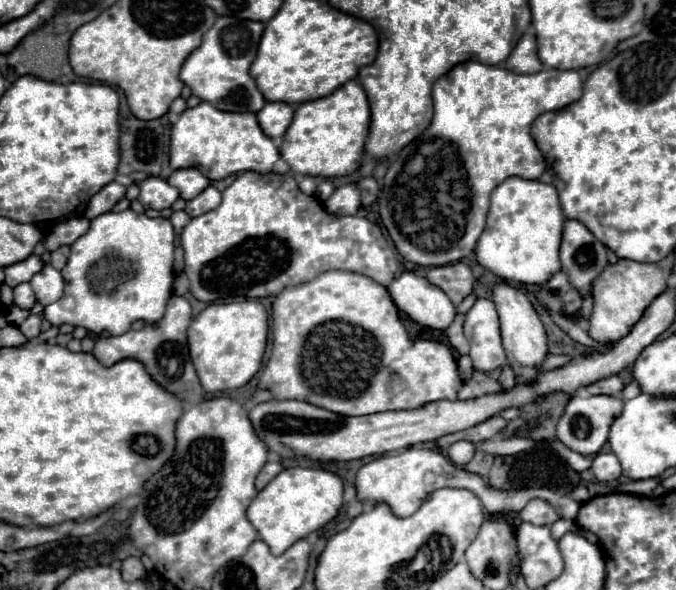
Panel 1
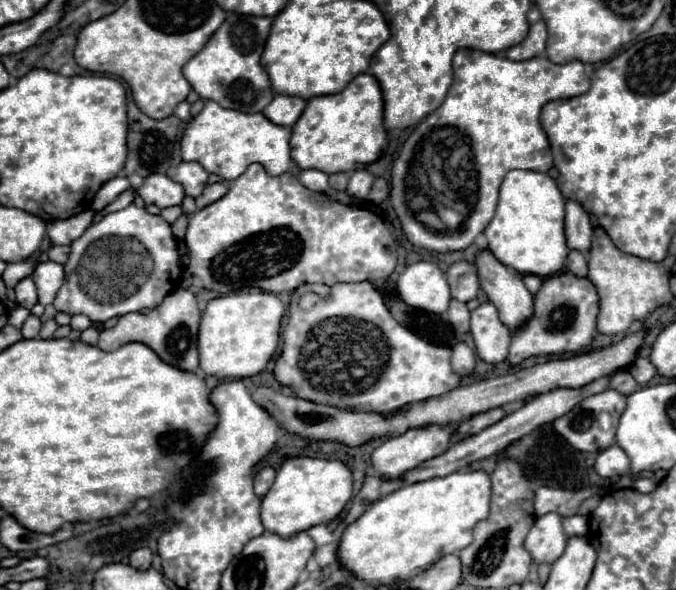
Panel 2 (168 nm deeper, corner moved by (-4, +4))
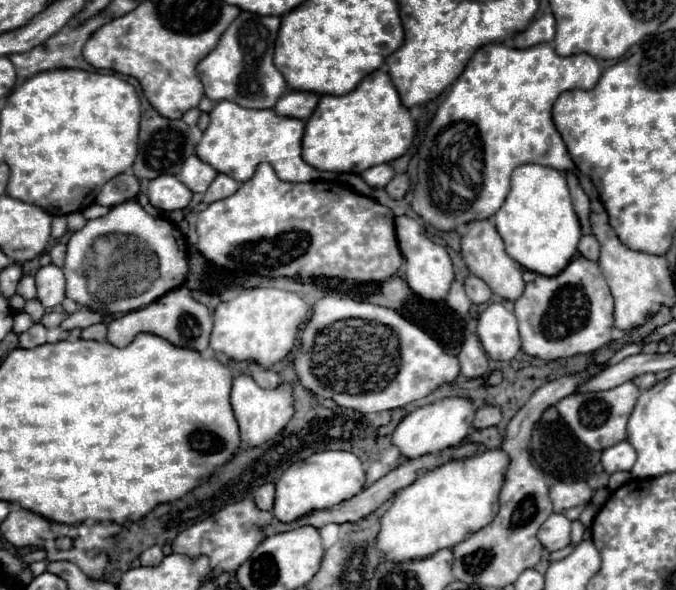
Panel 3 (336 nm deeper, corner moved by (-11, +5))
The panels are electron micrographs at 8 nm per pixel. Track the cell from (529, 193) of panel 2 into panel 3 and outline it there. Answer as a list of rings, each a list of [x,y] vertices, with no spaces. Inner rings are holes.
[[[523,164],[511,176],[511,192],[493,224],[505,242],[507,254],[525,270],[557,276],[577,254],[581,240],[581,226],[571,204],[567,180],[559,170],[539,164]]]

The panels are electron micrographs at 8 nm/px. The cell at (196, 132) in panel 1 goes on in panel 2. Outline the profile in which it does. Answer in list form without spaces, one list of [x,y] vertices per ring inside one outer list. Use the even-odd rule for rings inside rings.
[[[206,101],[200,115],[196,115],[182,137],[182,159],[200,163],[208,173],[214,173],[222,179],[240,177],[248,165],[264,165],[268,175],[282,175],[290,171],[290,127],[280,127],[268,121],[262,113],[242,113],[234,109],[224,109],[216,101]]]

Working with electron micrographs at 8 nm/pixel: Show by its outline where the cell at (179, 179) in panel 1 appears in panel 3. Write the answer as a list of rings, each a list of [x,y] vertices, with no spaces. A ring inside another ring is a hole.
[[[189,156],[183,164],[183,170],[177,174],[177,178],[191,190],[191,192],[205,192],[215,180],[217,172],[207,162],[199,160],[197,156]]]

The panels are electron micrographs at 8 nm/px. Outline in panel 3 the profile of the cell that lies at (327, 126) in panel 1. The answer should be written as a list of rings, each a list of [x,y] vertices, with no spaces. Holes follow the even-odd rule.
[[[375,70],[355,90],[343,96],[321,96],[315,112],[305,124],[303,160],[327,172],[361,174],[371,166],[391,162],[405,154],[415,136],[415,122],[403,108],[387,72]]]

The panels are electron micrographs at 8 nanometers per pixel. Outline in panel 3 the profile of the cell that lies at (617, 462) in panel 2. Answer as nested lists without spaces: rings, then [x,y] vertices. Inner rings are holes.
[[[619,442],[607,450],[603,450],[601,464],[607,474],[615,474],[619,470],[631,470],[637,460],[637,454],[629,442]]]

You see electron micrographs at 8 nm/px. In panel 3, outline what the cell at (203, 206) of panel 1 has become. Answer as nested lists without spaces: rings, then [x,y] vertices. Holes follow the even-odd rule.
[[[217,174],[217,178],[211,182],[209,190],[205,192],[203,202],[205,202],[205,204],[211,204],[211,202],[215,202],[215,200],[223,200],[223,198],[231,196],[237,188],[239,188],[239,184],[237,184],[231,176],[227,176],[227,174]]]

